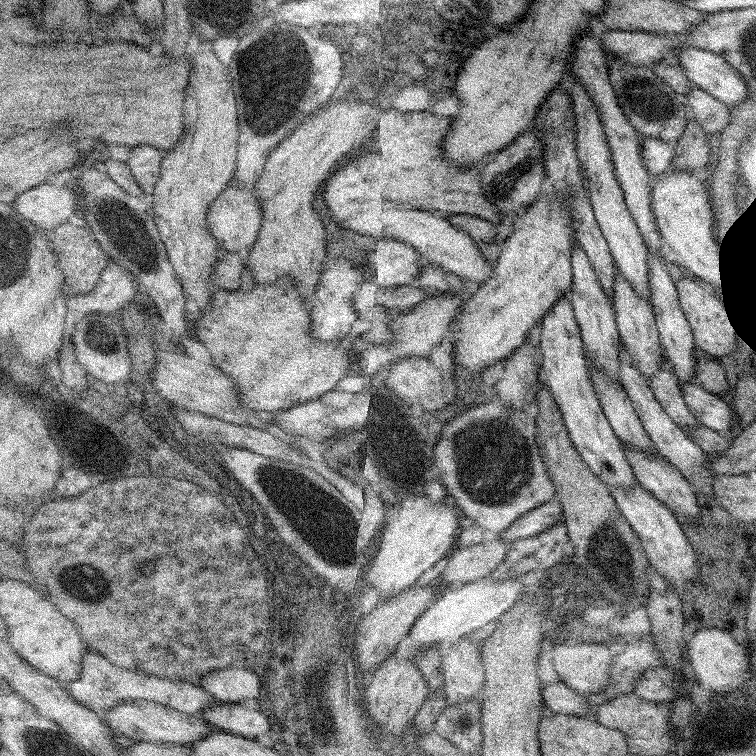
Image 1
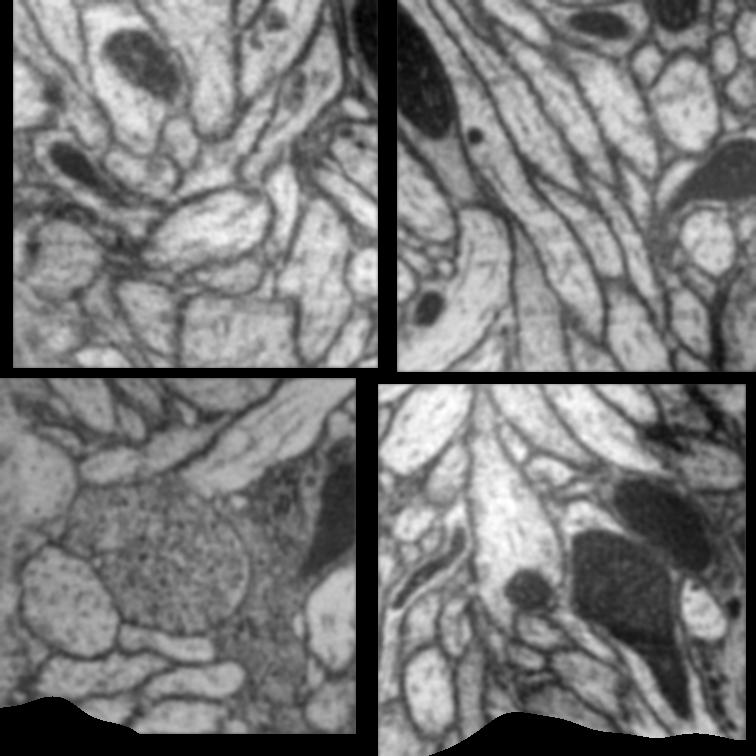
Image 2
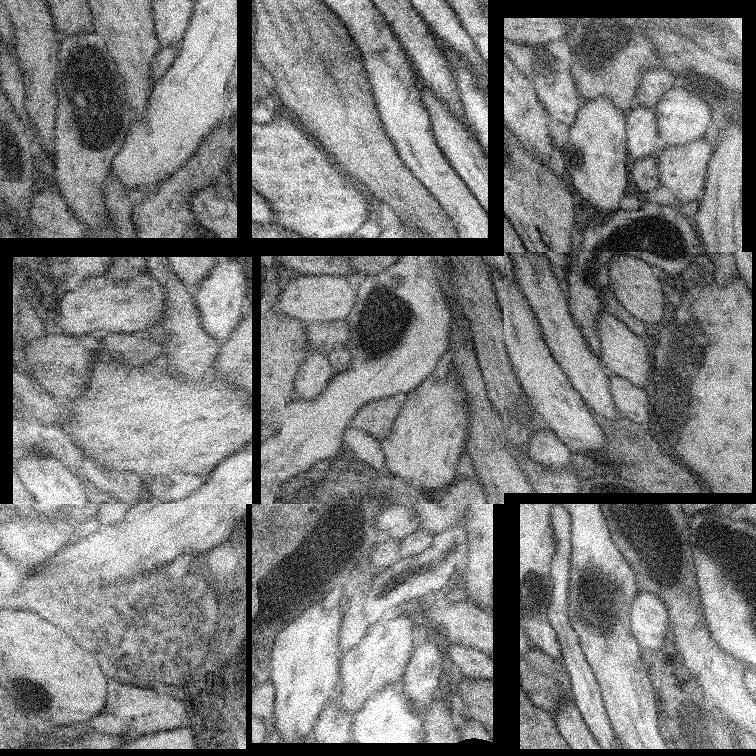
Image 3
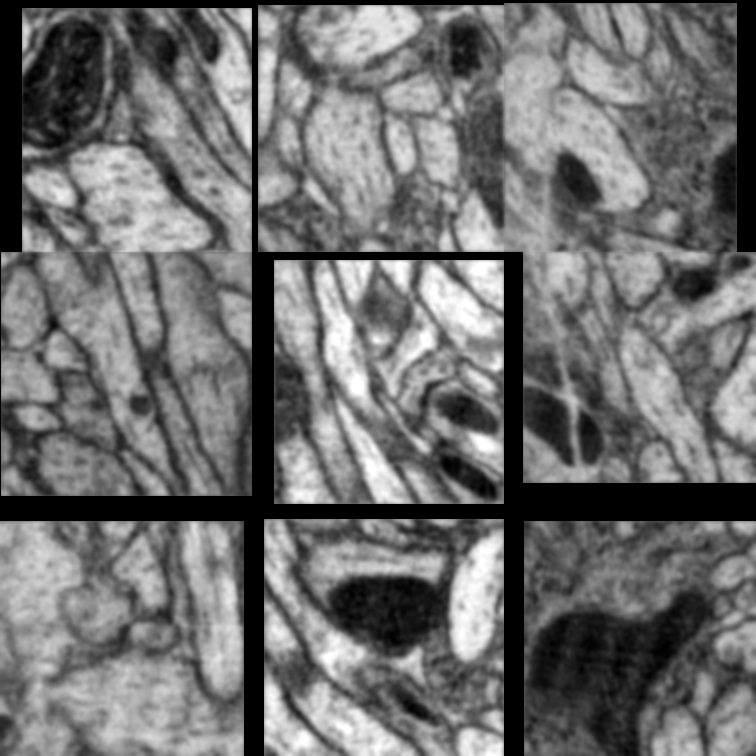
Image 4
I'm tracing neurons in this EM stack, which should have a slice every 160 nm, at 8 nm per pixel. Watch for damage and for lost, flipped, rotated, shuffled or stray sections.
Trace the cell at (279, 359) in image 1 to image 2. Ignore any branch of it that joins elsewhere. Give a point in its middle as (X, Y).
(240, 363)

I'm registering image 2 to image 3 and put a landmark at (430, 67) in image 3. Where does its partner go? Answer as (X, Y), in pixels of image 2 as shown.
(496, 91)

